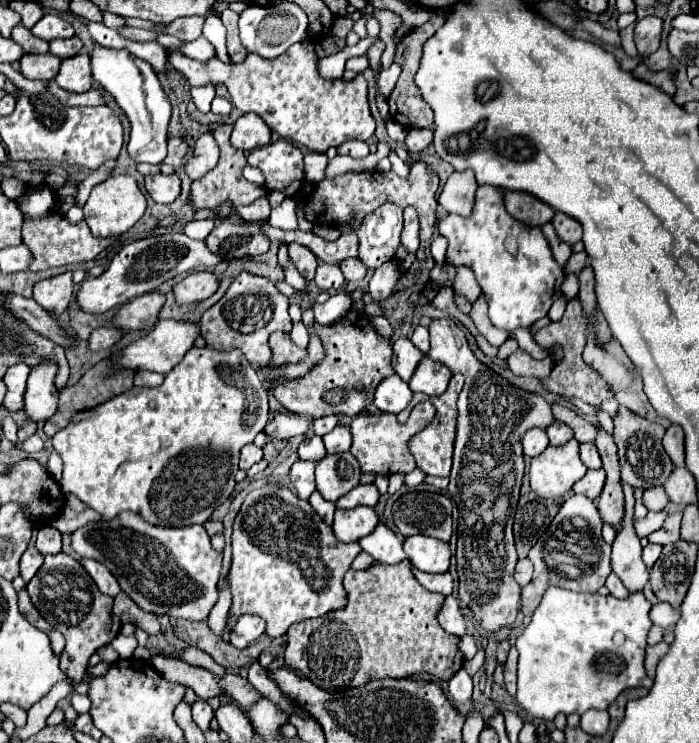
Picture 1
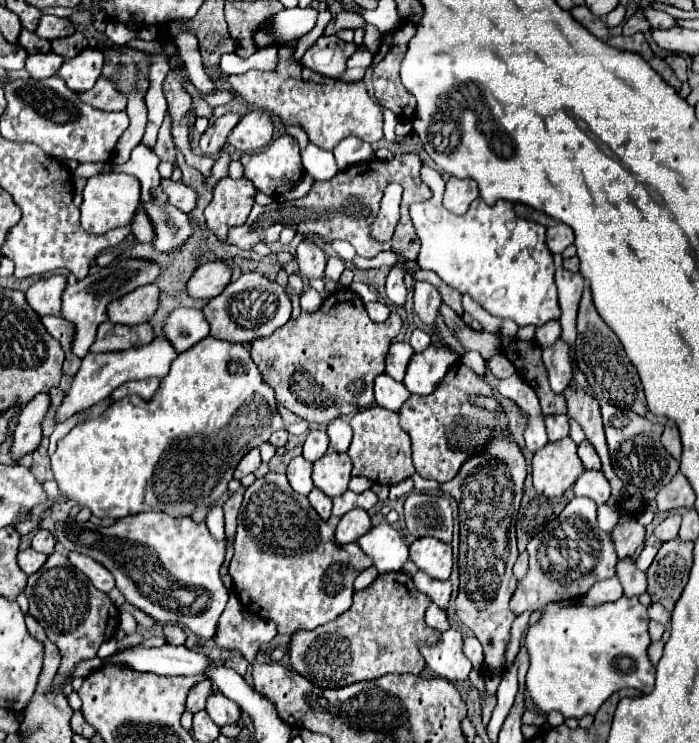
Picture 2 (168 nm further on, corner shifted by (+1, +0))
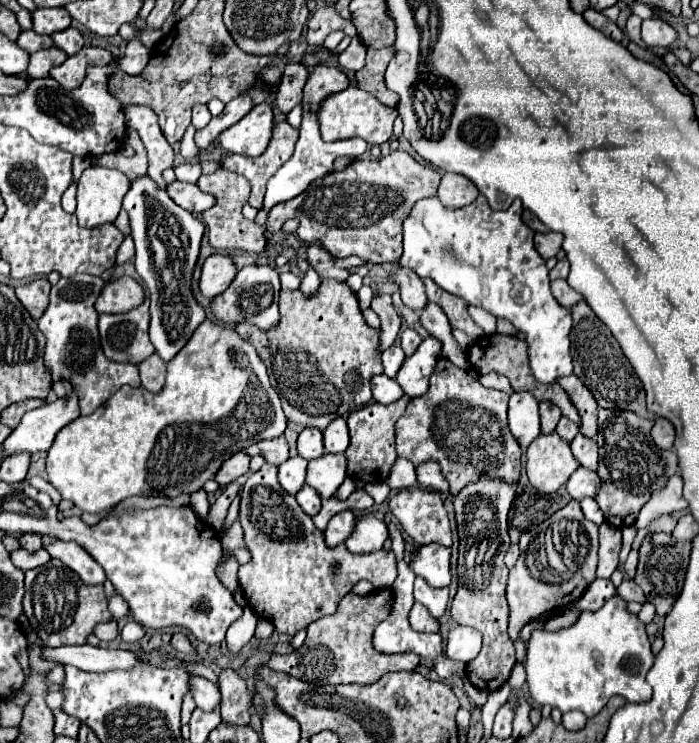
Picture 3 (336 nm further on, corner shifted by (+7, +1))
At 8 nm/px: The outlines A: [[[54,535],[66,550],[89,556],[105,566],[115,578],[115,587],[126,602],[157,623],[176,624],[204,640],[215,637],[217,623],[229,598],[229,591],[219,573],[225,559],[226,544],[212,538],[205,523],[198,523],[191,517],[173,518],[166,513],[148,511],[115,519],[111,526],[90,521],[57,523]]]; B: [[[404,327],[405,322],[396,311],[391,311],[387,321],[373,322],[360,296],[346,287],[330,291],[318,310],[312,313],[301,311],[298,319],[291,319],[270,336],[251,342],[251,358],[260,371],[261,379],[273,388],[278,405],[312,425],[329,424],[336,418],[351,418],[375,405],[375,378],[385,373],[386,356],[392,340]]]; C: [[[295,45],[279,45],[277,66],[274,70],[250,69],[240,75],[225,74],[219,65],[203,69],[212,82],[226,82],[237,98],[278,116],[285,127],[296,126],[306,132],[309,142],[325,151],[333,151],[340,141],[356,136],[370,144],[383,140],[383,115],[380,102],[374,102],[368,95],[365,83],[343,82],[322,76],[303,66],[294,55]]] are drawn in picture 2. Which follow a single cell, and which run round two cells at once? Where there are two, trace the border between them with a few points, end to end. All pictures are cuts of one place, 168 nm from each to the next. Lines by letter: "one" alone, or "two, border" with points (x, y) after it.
A: one
B: one
C: one

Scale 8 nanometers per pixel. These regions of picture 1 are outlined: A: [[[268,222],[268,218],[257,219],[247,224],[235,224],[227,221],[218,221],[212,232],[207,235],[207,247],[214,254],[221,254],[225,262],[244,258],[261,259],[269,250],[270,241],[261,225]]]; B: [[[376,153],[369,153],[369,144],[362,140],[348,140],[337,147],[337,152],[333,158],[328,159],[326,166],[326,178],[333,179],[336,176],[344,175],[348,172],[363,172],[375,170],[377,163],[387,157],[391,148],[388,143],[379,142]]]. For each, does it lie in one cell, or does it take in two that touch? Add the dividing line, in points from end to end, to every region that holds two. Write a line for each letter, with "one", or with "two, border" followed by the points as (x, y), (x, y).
A: one
B: two, border (338, 153), (346, 153), (354, 158), (361, 158), (369, 153)

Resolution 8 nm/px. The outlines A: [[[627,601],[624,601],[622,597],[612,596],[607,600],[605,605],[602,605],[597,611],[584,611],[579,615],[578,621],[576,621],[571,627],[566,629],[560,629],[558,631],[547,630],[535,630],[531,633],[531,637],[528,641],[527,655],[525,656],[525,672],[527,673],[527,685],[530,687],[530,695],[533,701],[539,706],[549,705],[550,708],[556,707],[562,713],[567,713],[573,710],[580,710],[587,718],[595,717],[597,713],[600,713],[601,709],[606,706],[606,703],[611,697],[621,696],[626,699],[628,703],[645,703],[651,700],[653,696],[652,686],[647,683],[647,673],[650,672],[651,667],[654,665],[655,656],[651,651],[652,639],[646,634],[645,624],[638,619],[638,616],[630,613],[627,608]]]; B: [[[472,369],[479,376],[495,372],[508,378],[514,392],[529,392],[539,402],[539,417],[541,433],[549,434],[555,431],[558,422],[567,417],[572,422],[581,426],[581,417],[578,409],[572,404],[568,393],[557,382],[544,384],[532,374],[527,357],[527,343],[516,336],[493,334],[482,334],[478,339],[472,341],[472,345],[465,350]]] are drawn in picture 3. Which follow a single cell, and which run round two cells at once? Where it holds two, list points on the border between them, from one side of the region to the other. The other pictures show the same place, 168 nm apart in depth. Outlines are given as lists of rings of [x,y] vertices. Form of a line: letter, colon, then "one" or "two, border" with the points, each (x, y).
A: one
B: two, border (539, 402), (541, 400), (553, 402), (562, 415)

